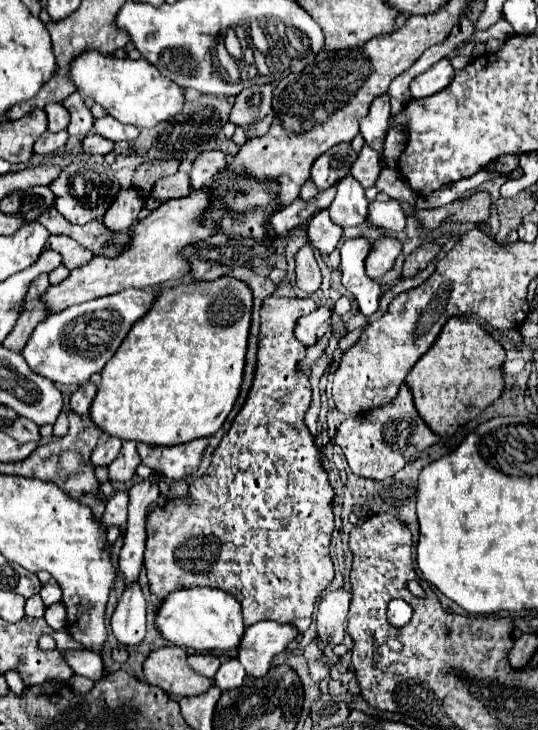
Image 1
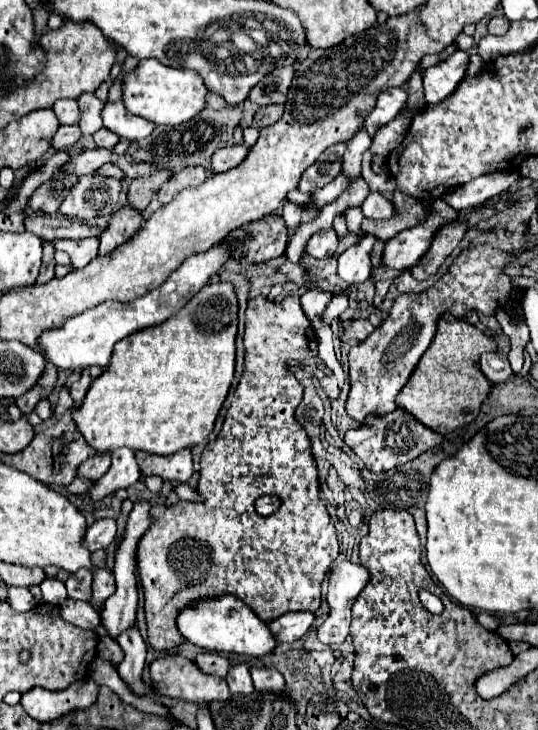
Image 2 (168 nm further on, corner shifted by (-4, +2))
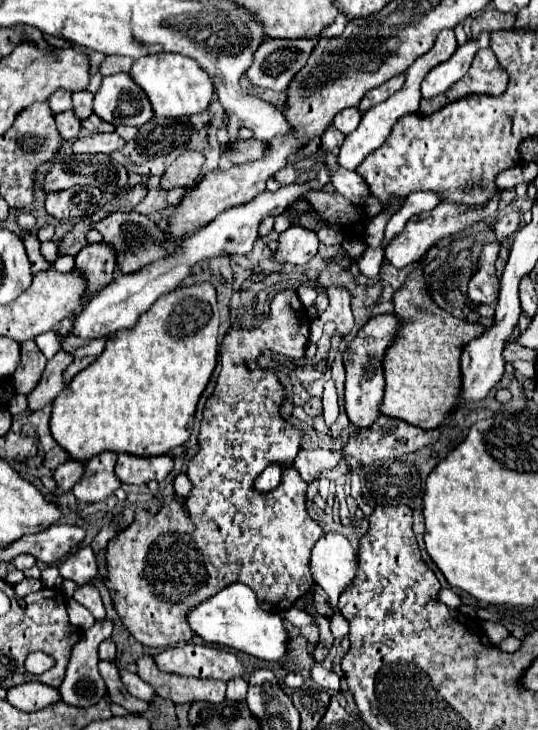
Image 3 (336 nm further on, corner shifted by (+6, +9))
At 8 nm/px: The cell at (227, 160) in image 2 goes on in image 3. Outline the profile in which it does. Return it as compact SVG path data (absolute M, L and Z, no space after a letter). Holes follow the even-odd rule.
M248 139L248 141L238 141L230 153L224 151L224 155L236 165L236 163L248 163L248 161L256 161L262 159L264 153L268 149L266 141L260 139Z

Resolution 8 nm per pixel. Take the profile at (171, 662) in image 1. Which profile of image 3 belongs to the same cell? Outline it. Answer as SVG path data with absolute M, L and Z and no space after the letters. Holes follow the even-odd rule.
M140 657L136 661L140 679L146 679L148 685L154 687L154 691L162 699L170 699L172 703L196 703L196 701L208 701L208 703L222 703L226 697L226 683L214 681L214 679L196 679L196 677L182 677L174 673L164 673L156 669L152 657Z

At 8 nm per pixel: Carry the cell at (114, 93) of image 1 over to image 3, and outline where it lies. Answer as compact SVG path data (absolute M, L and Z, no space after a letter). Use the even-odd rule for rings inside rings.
M156 53L140 57L132 65L130 75L146 91L156 117L182 117L202 113L208 109L214 95L214 83L210 75L194 59L180 53Z

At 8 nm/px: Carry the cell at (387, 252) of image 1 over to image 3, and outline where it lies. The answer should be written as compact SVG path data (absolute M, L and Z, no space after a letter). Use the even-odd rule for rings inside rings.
M440 201L432 211L422 213L422 215L416 215L416 217L412 217L406 223L404 231L386 247L386 253L384 253L386 255L386 261L392 263L398 269L408 267L408 265L420 261L428 253L428 249L434 247L440 239L452 237L458 231L462 231L466 227L472 227L474 223L478 223L478 221L494 215L496 209L498 209L498 201L492 201L492 203L484 205L484 207L468 207L468 205L456 205L456 203L450 203L450 201Z

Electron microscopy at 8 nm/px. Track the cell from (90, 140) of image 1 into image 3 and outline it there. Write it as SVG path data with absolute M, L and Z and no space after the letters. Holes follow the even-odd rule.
M90 115L86 121L82 121L82 127L90 133L112 133L116 129L112 123L102 121L98 115Z

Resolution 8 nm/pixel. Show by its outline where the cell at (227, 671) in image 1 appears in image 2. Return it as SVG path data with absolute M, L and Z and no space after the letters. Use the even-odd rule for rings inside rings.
M246 664L232 666L228 676L226 676L226 682L228 682L228 688L232 694L250 694L254 690L250 670Z

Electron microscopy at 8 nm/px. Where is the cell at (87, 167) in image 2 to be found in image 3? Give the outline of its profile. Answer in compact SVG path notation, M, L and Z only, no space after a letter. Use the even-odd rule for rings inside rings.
M96 133L94 137L84 137L74 141L74 153L112 153L124 147L124 139L114 133Z

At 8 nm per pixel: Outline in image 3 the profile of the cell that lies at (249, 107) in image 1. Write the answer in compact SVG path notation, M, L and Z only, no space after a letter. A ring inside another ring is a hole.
M266 39L256 49L254 61L250 69L246 71L246 75L256 87L272 89L272 91L286 91L288 83L296 77L296 73L308 61L308 55L312 53L314 45L316 45L316 39Z

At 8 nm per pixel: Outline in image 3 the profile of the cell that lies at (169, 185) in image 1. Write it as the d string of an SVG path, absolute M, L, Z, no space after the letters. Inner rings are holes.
M186 151L166 169L162 177L162 187L164 189L192 187L198 179L202 163L204 163L204 155L200 155L200 151Z

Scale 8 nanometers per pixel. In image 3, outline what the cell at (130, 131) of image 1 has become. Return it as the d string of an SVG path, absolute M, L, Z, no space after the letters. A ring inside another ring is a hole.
M130 73L104 77L94 95L94 113L112 125L144 125L154 117L154 111L142 87L134 83Z

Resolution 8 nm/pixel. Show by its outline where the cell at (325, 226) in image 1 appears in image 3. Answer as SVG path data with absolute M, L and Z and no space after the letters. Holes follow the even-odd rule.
M290 227L278 237L278 247L272 253L272 261L290 263L290 265L306 265L318 251L318 237L314 231L304 227Z

